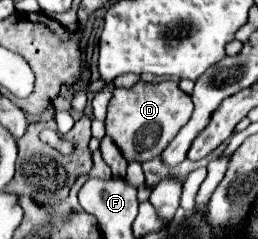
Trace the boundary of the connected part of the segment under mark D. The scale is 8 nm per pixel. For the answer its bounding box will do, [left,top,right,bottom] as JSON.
[107,80,193,162]

